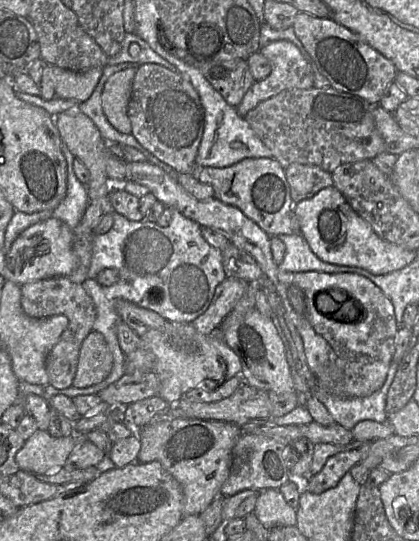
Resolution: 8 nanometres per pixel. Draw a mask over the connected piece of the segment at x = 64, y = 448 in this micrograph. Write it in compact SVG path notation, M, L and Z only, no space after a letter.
M37 429L17 452L16 462L21 470L35 475L48 474L64 467L71 451L84 440L87 440L87 433L53 437L48 430Z

